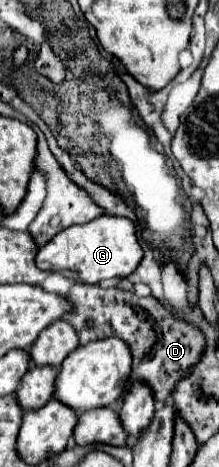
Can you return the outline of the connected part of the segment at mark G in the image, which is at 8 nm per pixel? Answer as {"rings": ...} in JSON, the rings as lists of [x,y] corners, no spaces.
{"rings":[[[101,215],[89,223],[73,225],[61,231],[49,245],[37,253],[39,269],[51,269],[79,283],[99,283],[111,277],[129,277],[141,263],[143,249],[135,235],[135,225],[127,217]]]}

